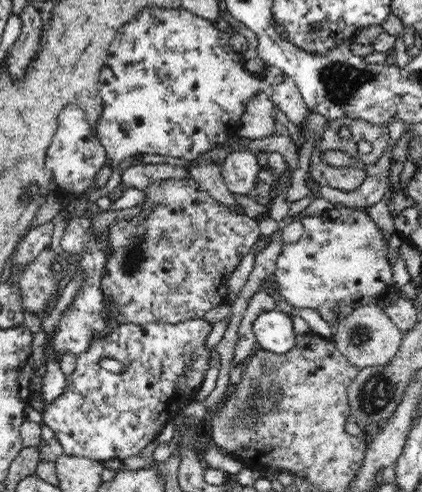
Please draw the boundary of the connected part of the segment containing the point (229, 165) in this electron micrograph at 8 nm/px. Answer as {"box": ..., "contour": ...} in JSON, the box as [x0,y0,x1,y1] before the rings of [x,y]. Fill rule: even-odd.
{"box":[221,149,260,194],"contour":[[[239,149],[224,160],[221,164],[221,173],[226,187],[231,193],[250,194],[254,188],[256,176],[260,167],[256,160],[256,154],[248,149]]]}

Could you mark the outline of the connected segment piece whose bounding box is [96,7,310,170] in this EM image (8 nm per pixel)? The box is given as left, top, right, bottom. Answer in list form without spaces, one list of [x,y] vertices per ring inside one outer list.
[[[178,7],[177,9],[168,8],[144,8],[138,12],[120,32],[118,38],[110,44],[108,48],[108,60],[104,64],[104,70],[100,73],[101,98],[104,104],[102,116],[97,123],[97,136],[100,143],[106,150],[106,163],[115,167],[119,165],[124,158],[136,156],[136,154],[160,154],[160,156],[172,156],[172,158],[184,158],[186,160],[196,160],[202,153],[210,152],[214,148],[224,146],[228,140],[237,136],[240,130],[240,119],[245,112],[247,102],[258,92],[264,92],[272,98],[276,108],[280,108],[288,119],[300,126],[303,130],[305,122],[308,120],[310,110],[306,107],[302,94],[298,91],[296,84],[281,69],[275,67],[266,68],[262,76],[254,76],[248,72],[244,66],[245,60],[242,53],[236,52],[231,44],[230,35],[216,27],[213,21],[193,15],[188,9]]]

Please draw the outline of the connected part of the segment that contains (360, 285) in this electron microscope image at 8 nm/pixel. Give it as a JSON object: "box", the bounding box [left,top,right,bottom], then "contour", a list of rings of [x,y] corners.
{"box":[273,205,392,329],"contour":[[[335,205],[335,207],[330,210],[330,214],[326,214],[326,216],[304,217],[304,210],[302,213],[303,218],[299,222],[304,226],[304,234],[301,234],[301,237],[297,240],[295,246],[286,243],[282,247],[276,260],[273,277],[277,284],[277,294],[279,294],[279,298],[283,298],[285,302],[291,304],[294,308],[302,308],[302,310],[304,310],[304,308],[312,308],[312,310],[316,310],[316,312],[322,317],[322,320],[325,320],[326,324],[334,329],[338,326],[338,322],[340,322],[342,318],[346,318],[354,308],[362,305],[376,305],[376,303],[380,301],[380,295],[378,294],[380,294],[380,292],[386,287],[391,286],[392,265],[390,265],[390,262],[388,261],[388,252],[390,252],[390,248],[388,247],[388,241],[384,241],[384,233],[382,233],[378,224],[376,224],[376,222],[370,217],[368,208],[350,208],[344,205]]]}

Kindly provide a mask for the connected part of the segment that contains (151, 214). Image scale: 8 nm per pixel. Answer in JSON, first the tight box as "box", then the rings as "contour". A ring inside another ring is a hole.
{"box":[101,176,260,324],"contour":[[[192,176],[187,178],[159,180],[150,183],[144,192],[144,203],[140,204],[142,212],[136,214],[136,216],[126,217],[125,220],[114,221],[109,224],[107,228],[107,238],[109,239],[109,257],[104,267],[104,274],[101,278],[101,291],[115,306],[115,322],[116,324],[178,324],[182,320],[194,320],[203,318],[204,314],[216,306],[225,303],[226,294],[226,282],[232,276],[232,273],[238,268],[242,256],[250,252],[250,248],[256,244],[258,235],[260,234],[258,221],[249,218],[245,214],[234,214],[230,209],[227,209],[223,205],[220,205],[215,198],[201,188],[201,185],[197,183]]]}

